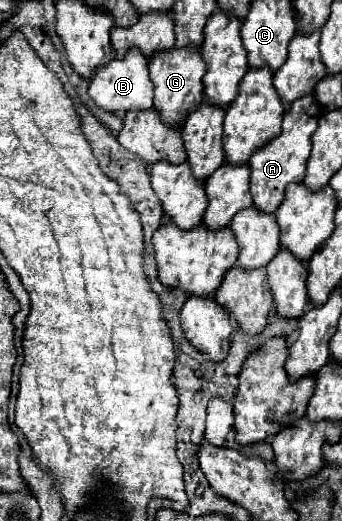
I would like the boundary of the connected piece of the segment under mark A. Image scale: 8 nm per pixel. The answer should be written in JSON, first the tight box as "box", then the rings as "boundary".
{"box":[248,94,324,214],"boundary":[[[312,94],[298,98],[296,102],[292,102],[290,110],[284,114],[280,136],[276,136],[264,148],[254,152],[254,156],[248,162],[248,166],[250,166],[250,194],[254,200],[254,208],[258,208],[266,214],[276,212],[276,208],[284,200],[286,186],[292,182],[304,180],[306,160],[308,160],[310,148],[312,148],[310,136],[318,128],[318,120],[322,118],[322,114],[324,112]]]}

